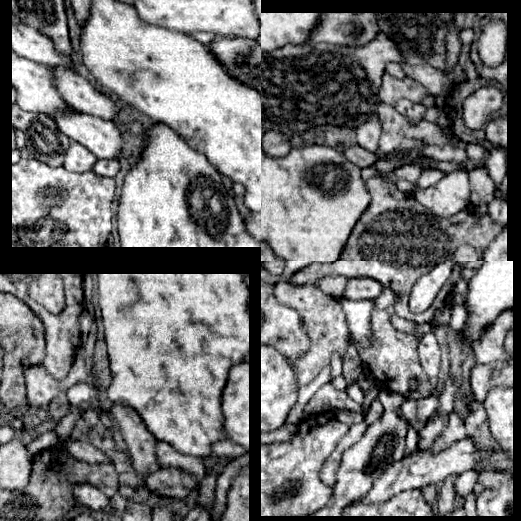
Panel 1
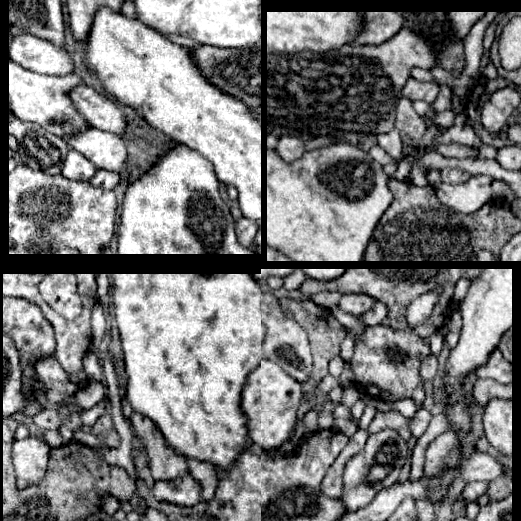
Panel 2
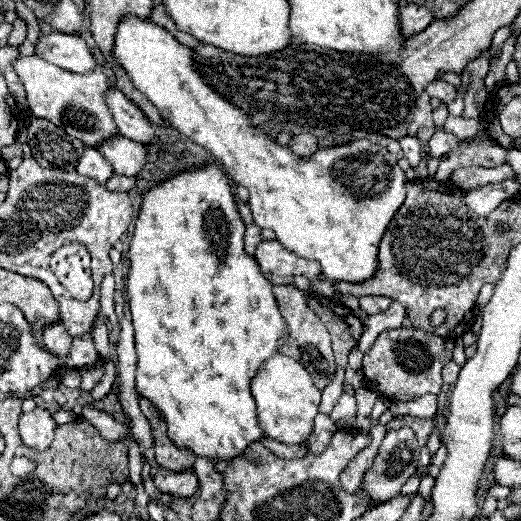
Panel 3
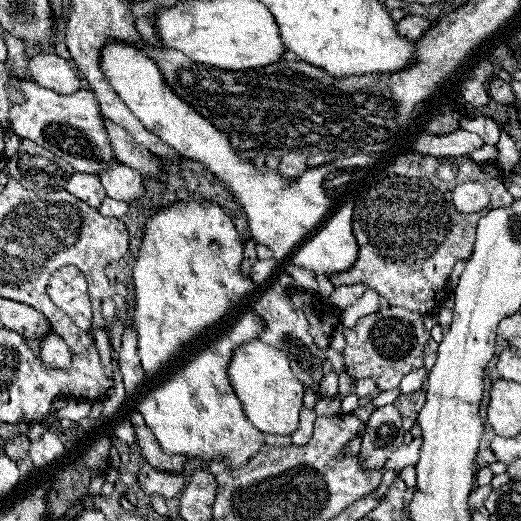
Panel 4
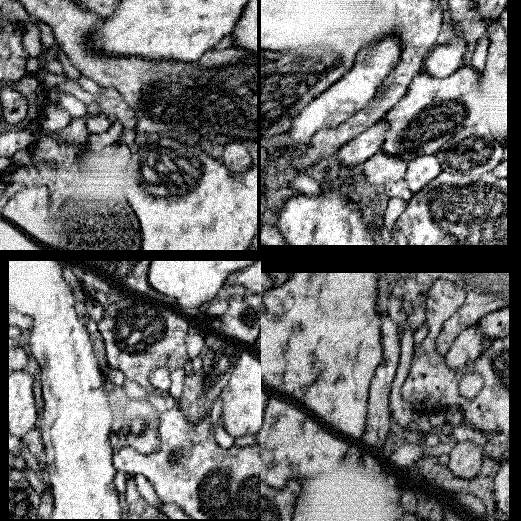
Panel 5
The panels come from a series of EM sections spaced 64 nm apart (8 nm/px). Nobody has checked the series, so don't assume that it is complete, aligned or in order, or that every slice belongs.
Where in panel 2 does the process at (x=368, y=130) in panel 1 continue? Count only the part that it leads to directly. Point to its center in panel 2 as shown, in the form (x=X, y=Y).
(x=392, y=143)

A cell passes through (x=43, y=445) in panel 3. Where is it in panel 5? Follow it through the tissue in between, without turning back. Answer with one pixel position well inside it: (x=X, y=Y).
(x=465, y=460)

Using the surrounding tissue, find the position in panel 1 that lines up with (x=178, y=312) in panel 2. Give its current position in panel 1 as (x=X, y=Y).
(x=163, y=312)

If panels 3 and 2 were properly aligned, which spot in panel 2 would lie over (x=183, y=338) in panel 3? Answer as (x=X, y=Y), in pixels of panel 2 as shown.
(x=174, y=355)

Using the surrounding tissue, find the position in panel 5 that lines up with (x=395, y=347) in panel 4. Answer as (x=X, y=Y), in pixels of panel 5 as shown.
(x=134, y=339)

